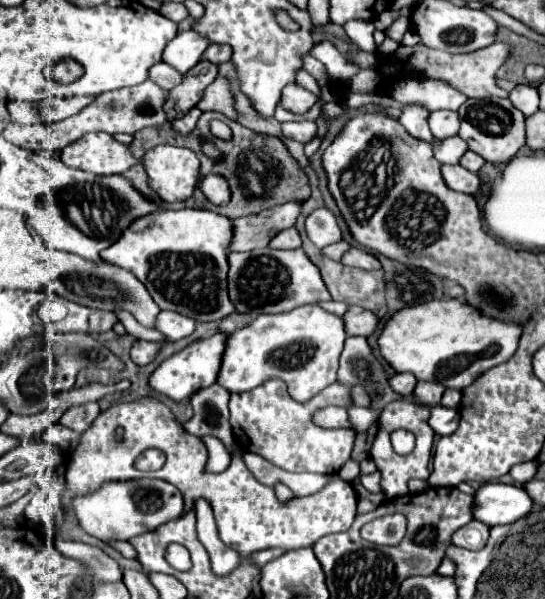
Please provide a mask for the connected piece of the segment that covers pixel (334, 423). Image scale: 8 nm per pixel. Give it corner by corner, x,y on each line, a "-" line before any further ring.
326,407
316,413
314,421
320,427
350,427
348,413
344,407

